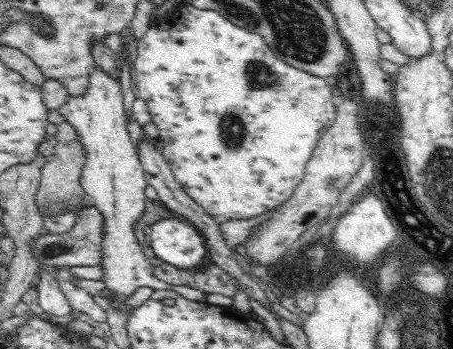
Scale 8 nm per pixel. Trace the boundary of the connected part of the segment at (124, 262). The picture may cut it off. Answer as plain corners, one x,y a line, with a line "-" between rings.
94,69
89,75
86,92
80,96
68,96
56,108
82,143
85,162
80,168
80,182
91,196
93,206
100,210
105,218
101,281
116,296
126,295
134,286
149,286
156,290
175,291
186,300
206,302
208,295
198,289
167,284
158,279
152,271
153,265
148,263
133,235
134,222
144,212
144,202
147,198
144,188
147,182
128,135
122,98
119,82
109,78
109,74

